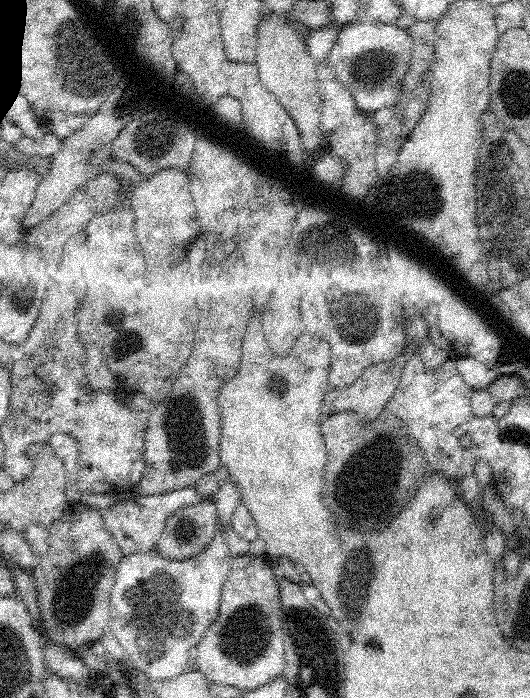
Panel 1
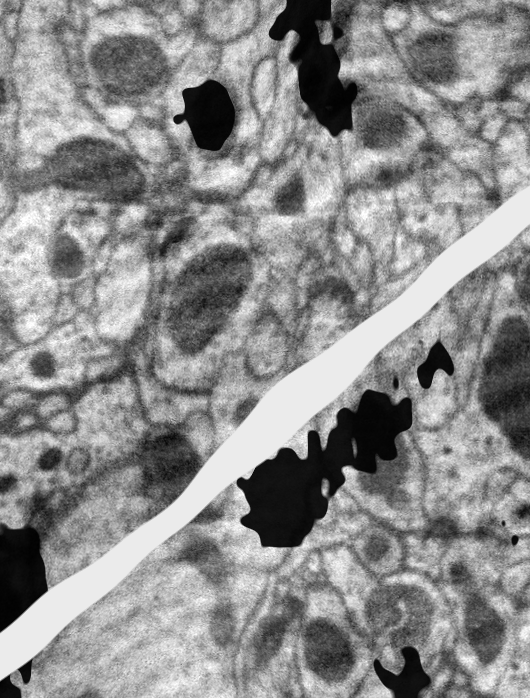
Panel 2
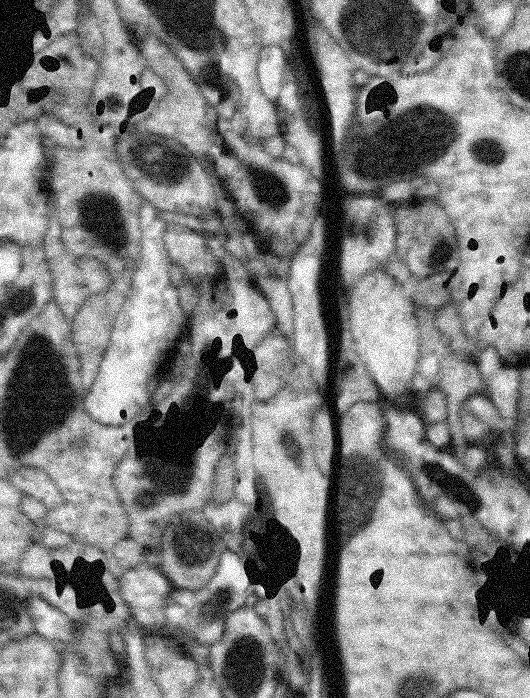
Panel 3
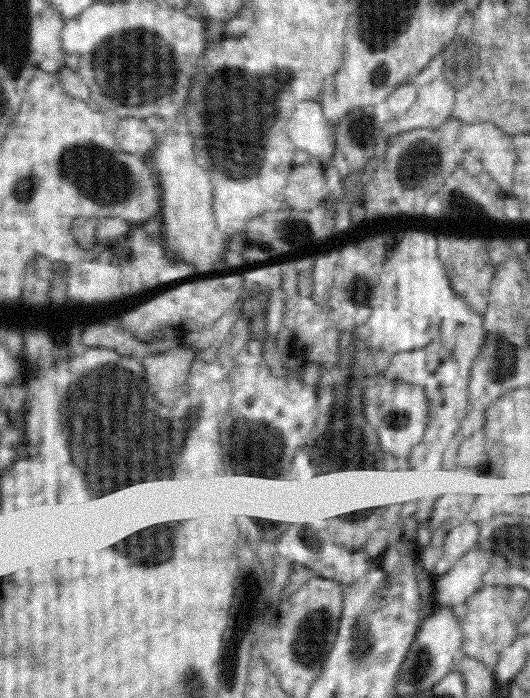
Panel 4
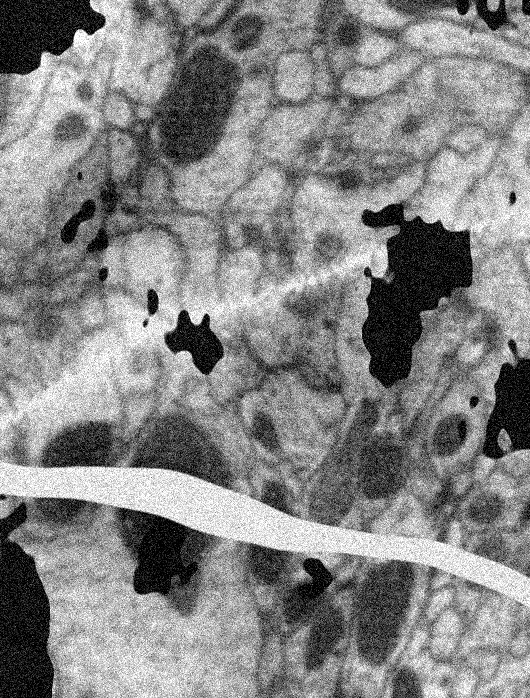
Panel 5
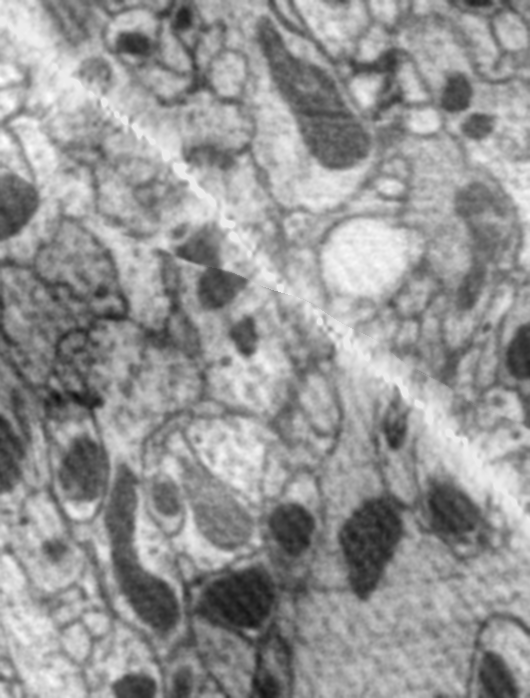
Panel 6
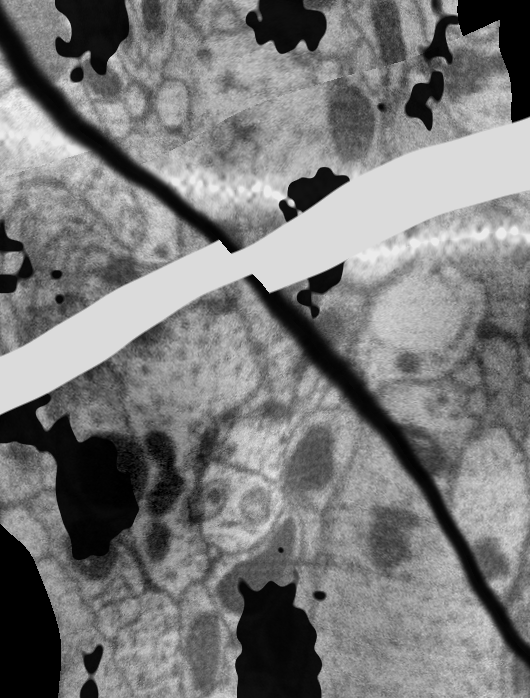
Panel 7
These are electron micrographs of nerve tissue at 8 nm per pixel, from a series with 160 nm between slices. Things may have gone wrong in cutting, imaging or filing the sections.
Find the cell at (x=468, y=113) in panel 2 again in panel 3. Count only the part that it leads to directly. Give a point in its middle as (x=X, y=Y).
(x=96, y=197)

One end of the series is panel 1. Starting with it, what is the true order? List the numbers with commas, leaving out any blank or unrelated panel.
1, 2, 3, 4, 5, 6, 7

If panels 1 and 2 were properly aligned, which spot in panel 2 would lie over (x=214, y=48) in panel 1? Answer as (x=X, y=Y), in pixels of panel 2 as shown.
(x=270, y=8)

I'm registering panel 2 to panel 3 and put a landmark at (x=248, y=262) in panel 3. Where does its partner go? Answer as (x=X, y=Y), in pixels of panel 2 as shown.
(x=308, y=278)

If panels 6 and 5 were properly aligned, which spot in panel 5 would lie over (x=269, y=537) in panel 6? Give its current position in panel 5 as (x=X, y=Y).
(x=290, y=502)

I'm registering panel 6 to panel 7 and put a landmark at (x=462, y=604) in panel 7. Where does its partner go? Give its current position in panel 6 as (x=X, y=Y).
(x=420, y=594)

